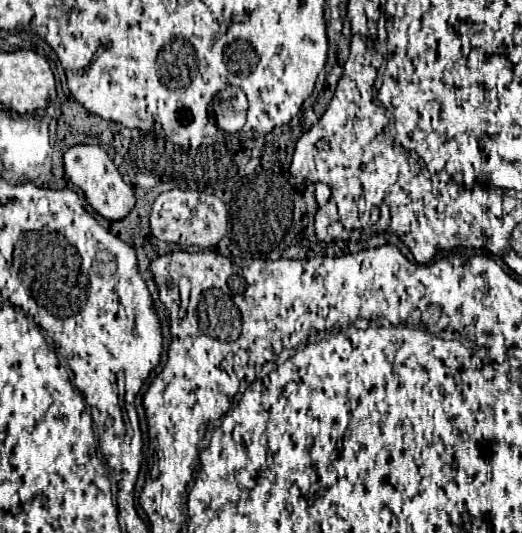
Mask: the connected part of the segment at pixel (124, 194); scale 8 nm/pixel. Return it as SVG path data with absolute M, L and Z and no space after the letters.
M74 145L64 153L64 171L66 177L84 191L86 201L92 205L92 209L96 213L100 213L104 219L116 221L116 219L124 219L136 199L134 199L134 191L132 187L122 179L120 171L116 169L114 161L108 157L108 153L96 145Z

